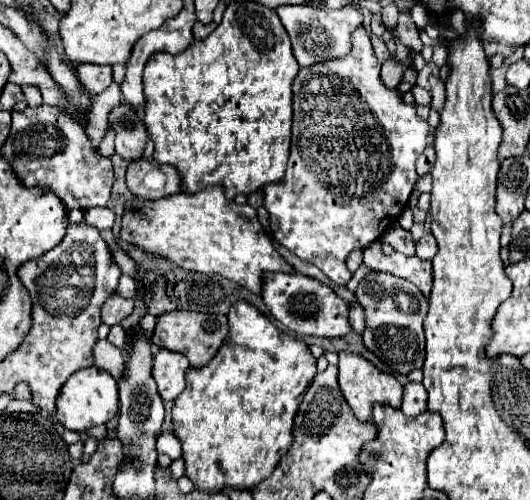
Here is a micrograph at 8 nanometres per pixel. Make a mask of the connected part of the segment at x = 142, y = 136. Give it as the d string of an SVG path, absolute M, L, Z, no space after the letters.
M120 102L110 110L108 124L116 132L114 150L128 162L142 158L144 146L148 142L148 132L142 120L138 118L136 110L130 104Z

